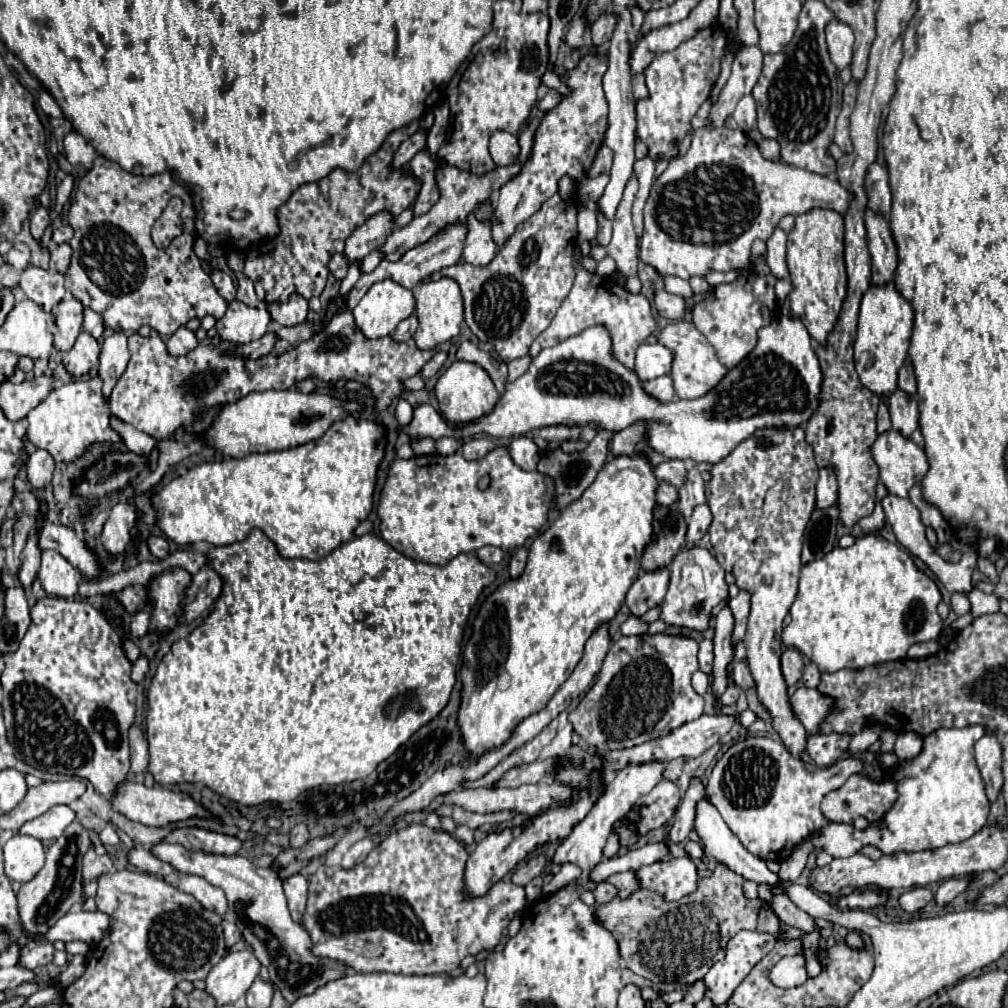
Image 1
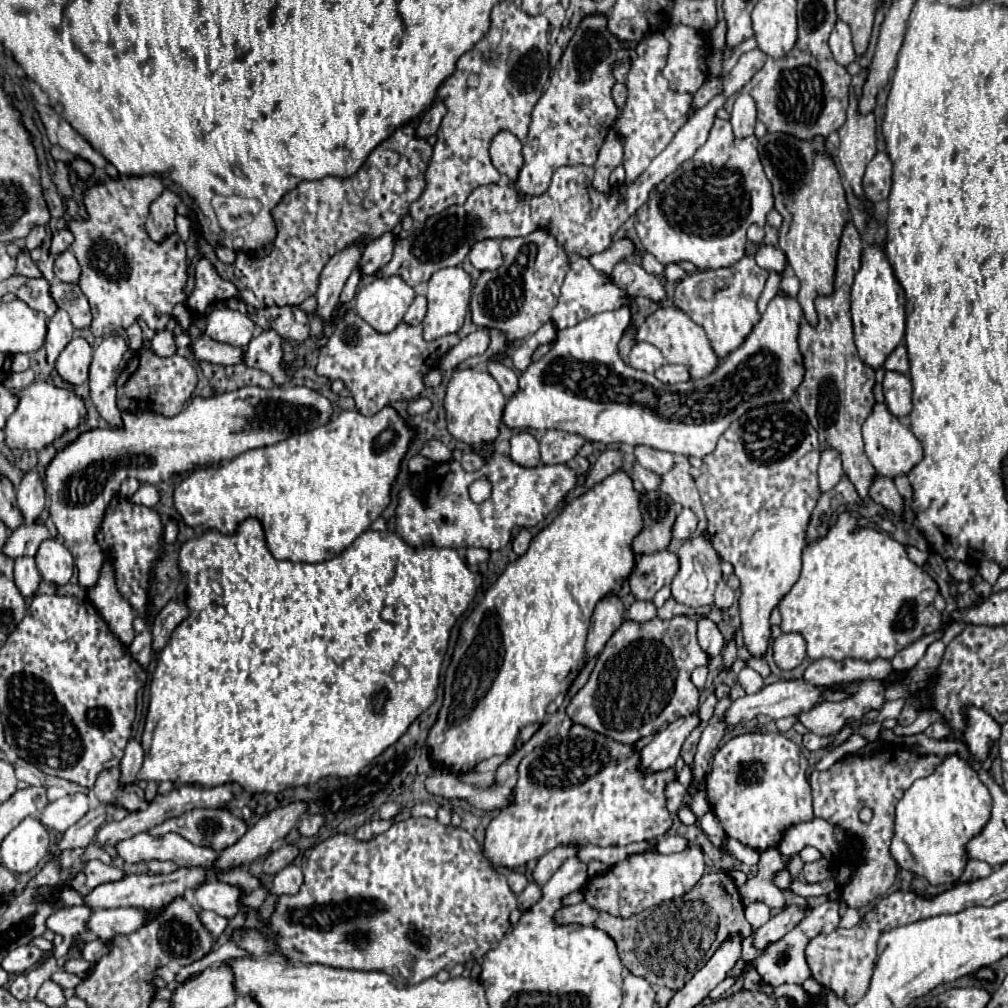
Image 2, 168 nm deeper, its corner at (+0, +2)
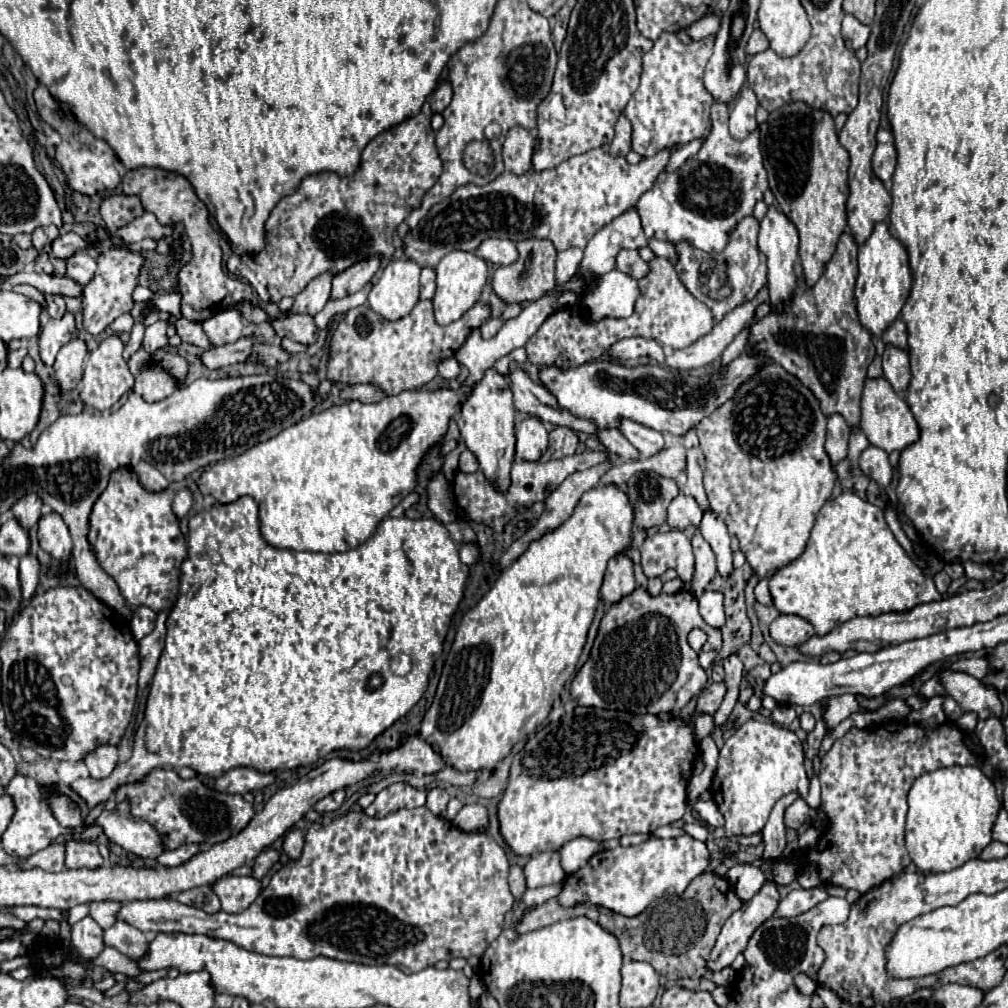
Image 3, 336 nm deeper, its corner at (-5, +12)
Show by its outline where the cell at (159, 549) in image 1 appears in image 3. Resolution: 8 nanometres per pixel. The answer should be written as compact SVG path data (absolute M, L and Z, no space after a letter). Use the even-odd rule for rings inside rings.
M181 489L181 491L177 493L175 501L173 501L173 511L175 511L175 515L181 519L181 517L187 515L187 511L191 509L191 505L193 505L193 493L191 493L189 489Z

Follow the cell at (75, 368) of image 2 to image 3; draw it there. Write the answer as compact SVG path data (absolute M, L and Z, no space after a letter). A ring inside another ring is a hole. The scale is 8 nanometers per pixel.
M73 337L65 347L61 347L55 365L53 365L53 377L61 393L77 389L81 377L83 377L83 359L87 357L85 341Z

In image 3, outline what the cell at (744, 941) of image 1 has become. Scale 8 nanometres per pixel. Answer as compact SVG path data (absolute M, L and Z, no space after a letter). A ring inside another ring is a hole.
M819 885L819 887L813 887L813 889L791 891L785 899L781 899L781 903L775 911L775 917L795 917L799 913L813 909L817 903L825 901L827 897L829 895L827 895L825 885Z

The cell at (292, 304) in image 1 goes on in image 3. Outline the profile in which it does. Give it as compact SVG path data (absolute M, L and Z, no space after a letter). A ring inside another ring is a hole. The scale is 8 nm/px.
M287 315L283 319L273 319L271 323L279 337L289 337L303 345L313 345L317 341L317 327L313 323L313 317Z

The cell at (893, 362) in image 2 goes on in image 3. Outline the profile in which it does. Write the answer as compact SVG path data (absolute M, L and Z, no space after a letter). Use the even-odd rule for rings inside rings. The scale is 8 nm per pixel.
M895 319L881 335L883 343L889 343L889 345L895 345L899 349L907 349L907 329L905 329L905 323L901 319Z

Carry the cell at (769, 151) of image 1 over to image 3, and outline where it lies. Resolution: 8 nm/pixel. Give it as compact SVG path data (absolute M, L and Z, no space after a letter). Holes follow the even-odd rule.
M799 101L769 113L769 119L759 125L759 131L769 187L781 211L799 229L799 259L805 281L813 287L823 275L823 267L835 253L835 245L847 227L845 199L849 197L849 153L837 139L833 117L827 111L811 109L807 103Z

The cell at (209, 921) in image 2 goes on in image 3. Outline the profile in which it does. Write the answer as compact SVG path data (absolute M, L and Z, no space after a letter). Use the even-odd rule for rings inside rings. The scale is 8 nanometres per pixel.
M209 885L187 889L187 891L179 893L175 899L179 903L183 903L183 905L193 905L193 907L205 911L205 913L217 913L221 909L219 899L215 897L215 893L213 893L213 889Z

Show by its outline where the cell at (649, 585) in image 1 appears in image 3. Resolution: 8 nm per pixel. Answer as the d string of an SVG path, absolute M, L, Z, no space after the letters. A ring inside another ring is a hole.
M679 529L657 531L649 535L641 547L641 565L647 577L657 577L667 569L675 569L679 579L691 581L695 573L691 541Z

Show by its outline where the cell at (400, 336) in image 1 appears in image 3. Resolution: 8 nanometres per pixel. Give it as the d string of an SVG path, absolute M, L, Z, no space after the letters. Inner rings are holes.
M423 267L421 271L421 299L431 299L435 293L435 271L431 267Z

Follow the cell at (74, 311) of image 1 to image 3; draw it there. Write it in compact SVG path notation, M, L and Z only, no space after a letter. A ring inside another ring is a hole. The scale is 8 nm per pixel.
M67 313L63 319L49 319L39 333L39 355L45 365L53 365L59 349L71 341L75 333L75 319Z

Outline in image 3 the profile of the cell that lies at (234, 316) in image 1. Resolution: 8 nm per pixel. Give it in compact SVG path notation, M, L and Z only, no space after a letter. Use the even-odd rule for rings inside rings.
M235 307L225 309L201 323L205 335L209 337L211 345L215 345L215 347L235 343L241 337L243 325L245 325L245 321Z

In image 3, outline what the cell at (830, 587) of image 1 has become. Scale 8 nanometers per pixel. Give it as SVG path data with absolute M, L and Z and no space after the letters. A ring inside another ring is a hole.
M851 491L841 493L839 497L829 499L823 505L805 551L795 561L779 567L769 577L769 593L779 613L791 613L811 621L817 635L825 635L853 617L875 617L889 611L901 613L913 609L915 605L941 599L941 593L935 589L933 579L923 575L923 571L911 561L911 557L893 537L891 529L885 523L883 511Z

